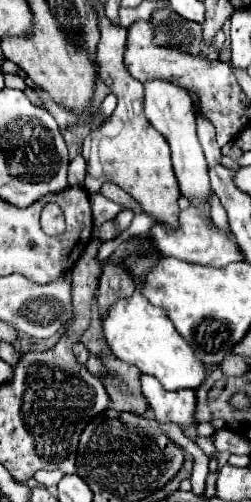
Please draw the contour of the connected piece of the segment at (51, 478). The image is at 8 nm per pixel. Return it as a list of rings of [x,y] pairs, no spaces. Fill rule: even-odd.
[[[35,472],[35,480],[43,480],[43,486],[55,486],[61,480],[63,472]]]

